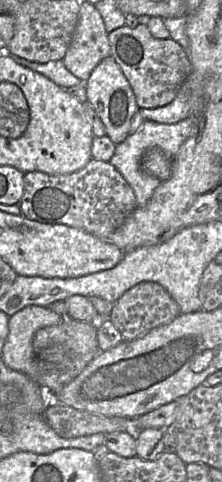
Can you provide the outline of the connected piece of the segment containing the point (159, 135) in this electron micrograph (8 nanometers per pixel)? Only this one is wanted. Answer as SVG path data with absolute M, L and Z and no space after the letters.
M189 116L174 124L158 123L151 120L144 120L138 130L121 143L116 144L115 152L109 162L123 175L126 181L132 187L138 206L144 206L152 197L155 189L161 181L141 168L141 158L144 152L150 147L160 147L166 153L175 156L182 144L191 136L199 131L198 119L195 116Z

